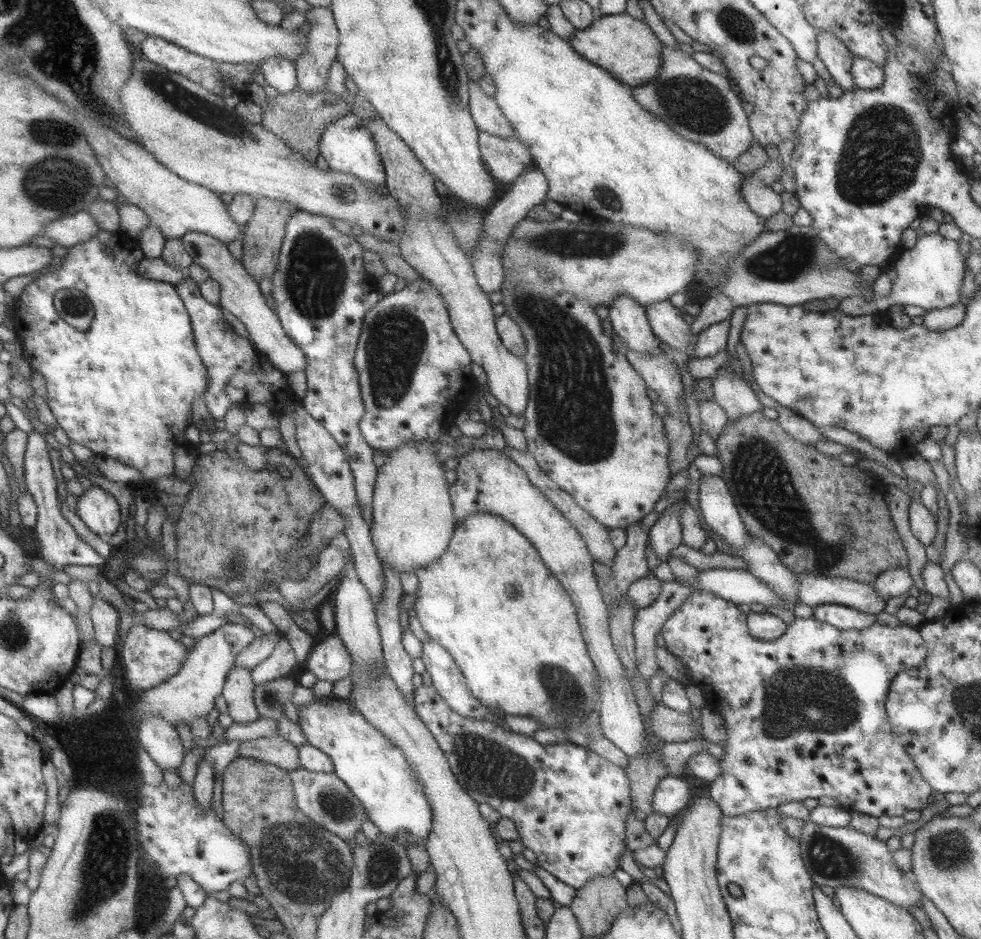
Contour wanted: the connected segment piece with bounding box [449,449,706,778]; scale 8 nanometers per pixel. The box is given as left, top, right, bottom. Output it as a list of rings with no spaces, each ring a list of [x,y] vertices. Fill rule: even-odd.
[[[473,449],[466,454],[456,468],[456,483],[450,486],[449,492],[458,524],[476,513],[490,513],[510,523],[534,545],[548,570],[558,578],[562,587],[568,592],[577,608],[578,622],[588,654],[601,678],[598,711],[602,734],[629,757],[636,756],[646,747],[652,747],[655,753],[659,754],[659,759],[669,766],[669,775],[684,778],[688,773],[688,760],[694,753],[698,754],[705,750],[706,740],[696,738],[679,743],[663,741],[655,746],[647,744],[641,710],[613,645],[609,629],[609,606],[596,583],[597,579],[592,568],[595,560],[581,534],[570,525],[570,521],[560,513],[560,510],[554,507],[551,500],[546,499],[536,486],[532,486],[526,472],[501,450]]]

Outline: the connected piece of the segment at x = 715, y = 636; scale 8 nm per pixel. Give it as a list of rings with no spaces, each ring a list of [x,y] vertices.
[[[696,591],[688,598],[664,623],[662,636],[667,644],[667,650],[680,658],[692,675],[689,683],[698,686],[705,696],[706,704],[724,718],[728,737],[726,737],[722,747],[726,751],[726,756],[720,759],[722,774],[710,784],[710,796],[716,804],[720,805],[725,818],[733,818],[757,810],[777,808],[780,804],[788,801],[798,802],[806,800],[806,798],[818,799],[821,796],[836,798],[847,811],[861,812],[877,817],[884,816],[884,814],[903,816],[908,810],[920,810],[929,805],[928,798],[930,798],[933,788],[920,774],[912,756],[906,752],[904,746],[898,744],[897,739],[894,740],[895,733],[892,730],[892,724],[888,722],[886,710],[880,704],[886,700],[890,680],[898,672],[909,668],[920,668],[926,660],[928,649],[918,627],[901,624],[892,628],[876,622],[862,630],[842,630],[827,622],[820,622],[813,616],[809,618],[796,617],[782,636],[776,640],[761,641],[750,636],[749,629],[746,627],[747,614],[740,611],[737,604],[706,591]]]

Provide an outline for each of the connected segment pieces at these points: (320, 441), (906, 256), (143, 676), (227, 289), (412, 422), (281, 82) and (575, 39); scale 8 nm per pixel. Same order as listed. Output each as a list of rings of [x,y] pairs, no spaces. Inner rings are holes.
[[[296,399],[296,401],[296,407],[294,408],[295,435],[298,446],[302,451],[302,456],[307,462],[310,479],[324,496],[326,503],[330,504],[332,508],[336,508],[340,518],[344,520],[343,532],[346,534],[352,549],[358,578],[364,584],[372,603],[378,605],[378,601],[384,595],[382,591],[384,591],[384,583],[386,583],[385,570],[377,557],[376,549],[372,544],[370,528],[365,522],[361,507],[359,506],[359,500],[355,492],[355,478],[348,458],[342,448],[336,443],[334,437],[327,431],[327,428],[304,410],[302,399]]]
[[[939,232],[926,234],[917,240],[911,250],[905,249],[893,265],[893,287],[890,306],[908,304],[920,306],[926,311],[938,308],[950,308],[961,302],[962,281],[964,278],[964,256],[960,252],[959,241],[950,240]]]
[[[136,624],[129,630],[122,644],[121,658],[126,668],[125,677],[132,690],[146,691],[174,676],[184,664],[189,647],[175,640],[167,632]]]
[[[196,231],[186,233],[181,240],[186,252],[192,257],[193,264],[199,264],[203,270],[207,270],[209,278],[215,280],[221,288],[219,300],[221,308],[237,316],[238,320],[246,325],[251,334],[251,341],[259,351],[263,352],[270,364],[286,374],[304,371],[305,356],[302,350],[284,332],[278,315],[268,307],[259,282],[244,268],[241,260],[232,256],[228,246],[212,236]]]
[[[422,277],[416,282],[407,284],[402,290],[383,294],[381,299],[376,303],[374,308],[371,308],[366,314],[362,325],[362,332],[359,336],[358,346],[354,357],[356,370],[359,374],[359,383],[362,391],[363,401],[366,407],[365,415],[360,422],[360,430],[366,443],[374,448],[382,451],[392,451],[398,448],[409,440],[428,440],[430,443],[435,443],[440,438],[443,431],[449,428],[448,418],[450,414],[456,414],[466,404],[469,398],[472,398],[479,392],[480,385],[477,383],[474,375],[472,375],[470,353],[467,348],[460,342],[458,335],[454,332],[449,311],[447,310],[444,299],[433,286]]]
[[[273,56],[265,60],[261,66],[261,72],[266,84],[273,86],[279,94],[292,92],[297,88],[297,68],[294,62]]]
[[[627,13],[602,15],[584,30],[577,29],[568,43],[582,58],[603,68],[616,80],[632,88],[652,80],[661,67],[662,42],[650,26]]]

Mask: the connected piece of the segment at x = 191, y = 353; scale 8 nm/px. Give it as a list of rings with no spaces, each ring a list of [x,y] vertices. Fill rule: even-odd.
[[[121,228],[116,232],[108,232],[105,229],[101,229],[96,236],[93,236],[92,239],[89,238],[84,244],[70,248],[68,254],[62,257],[64,258],[64,264],[61,267],[58,267],[54,271],[47,269],[41,272],[38,274],[37,279],[24,287],[22,294],[18,297],[17,308],[14,309],[14,314],[12,315],[12,322],[13,330],[16,332],[19,342],[23,347],[22,350],[27,354],[27,362],[32,370],[38,371],[44,377],[47,386],[46,402],[57,418],[58,424],[65,430],[68,438],[72,442],[88,447],[96,456],[115,459],[124,463],[124,465],[136,468],[138,472],[142,473],[142,480],[138,481],[137,489],[134,489],[134,495],[155,502],[155,493],[158,490],[154,487],[154,481],[162,477],[173,477],[175,475],[174,450],[176,448],[182,448],[184,450],[195,448],[194,444],[186,439],[186,429],[190,424],[189,418],[193,414],[192,403],[196,398],[205,394],[209,387],[210,379],[206,365],[200,358],[195,343],[191,318],[183,300],[175,289],[175,285],[169,282],[144,278],[135,271],[138,262],[145,257],[143,254],[142,249],[140,249],[139,240],[129,237],[124,232],[124,229]],[[62,289],[79,290],[84,293],[84,296],[92,300],[90,303],[94,304],[93,307],[96,310],[96,316],[94,316],[90,328],[81,331],[70,326],[58,316],[53,298],[55,297],[55,292]]]

